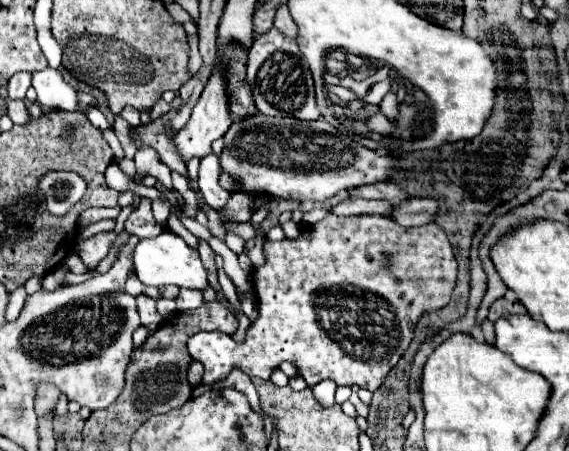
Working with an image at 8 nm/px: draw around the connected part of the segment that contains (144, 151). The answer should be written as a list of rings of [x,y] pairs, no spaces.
[[[147,146],[138,148],[134,162],[136,166],[136,183],[139,183],[143,176],[151,175],[159,180],[168,191],[176,192],[172,184],[171,170],[161,161],[155,149]]]

